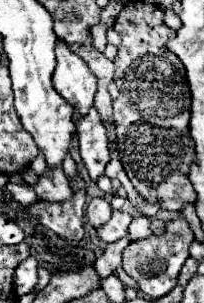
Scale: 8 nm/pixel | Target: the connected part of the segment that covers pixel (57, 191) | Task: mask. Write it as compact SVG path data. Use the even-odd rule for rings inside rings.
M61 167L55 169L45 169L43 175L39 175L39 181L33 185L37 199L47 199L47 201L63 201L71 197L71 187L69 179L65 177Z

